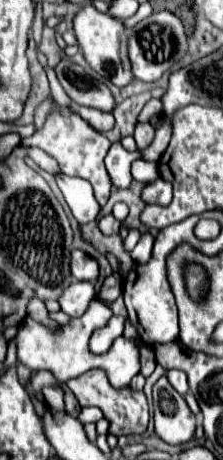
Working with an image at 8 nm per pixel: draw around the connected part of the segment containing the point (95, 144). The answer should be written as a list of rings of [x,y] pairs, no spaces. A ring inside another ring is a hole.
[[[53,107],[49,113],[47,113],[47,119],[43,123],[41,129],[37,129],[31,137],[25,137],[21,139],[21,145],[23,147],[39,147],[43,149],[47,155],[51,155],[57,163],[59,163],[59,169],[61,173],[65,175],[75,175],[75,177],[83,177],[87,179],[91,185],[93,185],[93,191],[95,191],[95,197],[99,201],[99,205],[103,207],[109,199],[109,193],[111,193],[111,179],[109,179],[109,173],[105,171],[105,155],[111,147],[111,141],[95,131],[79,113],[75,113],[73,109],[69,107]]]

